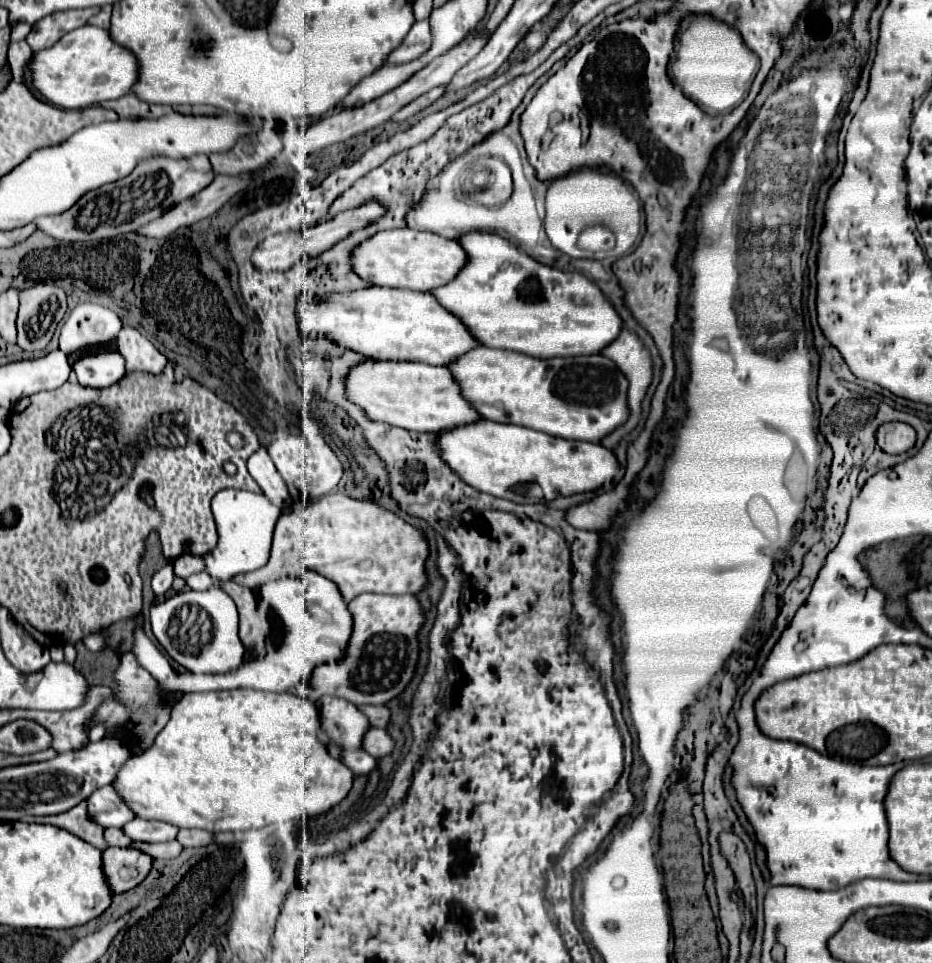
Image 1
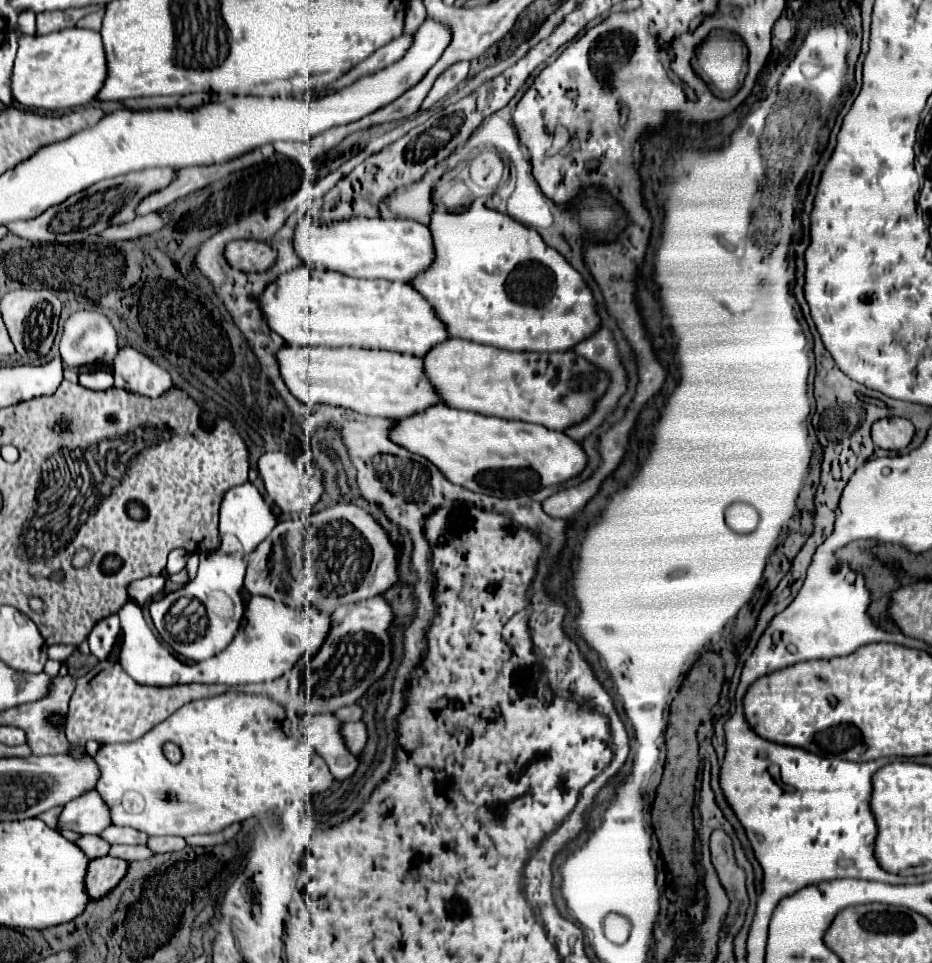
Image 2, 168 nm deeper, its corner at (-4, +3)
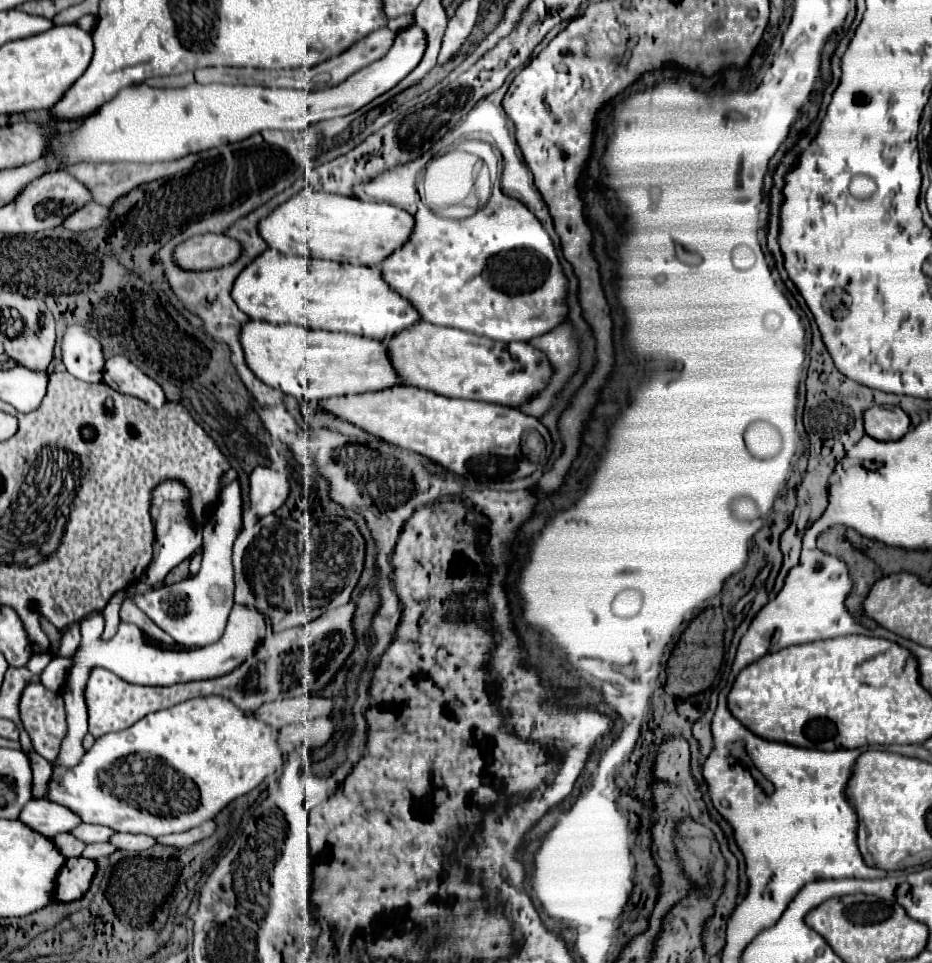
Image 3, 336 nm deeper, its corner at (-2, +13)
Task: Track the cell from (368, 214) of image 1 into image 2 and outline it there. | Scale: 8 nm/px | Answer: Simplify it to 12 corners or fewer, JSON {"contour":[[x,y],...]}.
{"contour":[[232,241],[224,255],[244,273],[268,271],[278,251],[264,241]]}

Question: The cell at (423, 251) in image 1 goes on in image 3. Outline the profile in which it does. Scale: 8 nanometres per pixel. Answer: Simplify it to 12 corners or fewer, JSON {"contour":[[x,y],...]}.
{"contour":[[314,193],[274,207],[258,233],[284,255],[372,267],[414,217]]}

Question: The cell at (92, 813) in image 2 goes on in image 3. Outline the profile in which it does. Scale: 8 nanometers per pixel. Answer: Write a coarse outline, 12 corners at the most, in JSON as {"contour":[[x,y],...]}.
{"contour":[[28,801],[18,819],[50,839],[82,823],[50,801]]}

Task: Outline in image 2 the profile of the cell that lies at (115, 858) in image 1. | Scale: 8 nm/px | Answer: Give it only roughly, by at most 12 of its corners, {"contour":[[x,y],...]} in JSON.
{"contour":[[112,855],[92,859],[86,887],[90,899],[108,895],[130,863]]}

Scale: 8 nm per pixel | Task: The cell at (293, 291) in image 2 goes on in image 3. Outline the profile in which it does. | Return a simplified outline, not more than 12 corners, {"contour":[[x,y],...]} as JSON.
{"contour":[[266,249],[250,319],[384,341],[420,321],[372,267]]}

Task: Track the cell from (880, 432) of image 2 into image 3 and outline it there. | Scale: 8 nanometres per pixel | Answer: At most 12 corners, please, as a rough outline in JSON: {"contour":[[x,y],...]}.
{"contour":[[870,407],[864,429],[876,441],[908,433],[910,417],[900,407]]}

